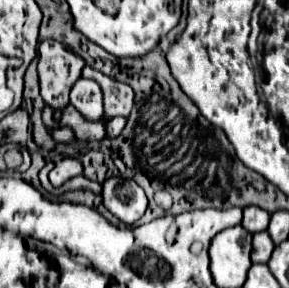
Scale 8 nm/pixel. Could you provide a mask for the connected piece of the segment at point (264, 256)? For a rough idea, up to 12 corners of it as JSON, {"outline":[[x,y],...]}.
{"outline":[[267,231],[253,235],[253,263],[267,263],[273,241]]}

